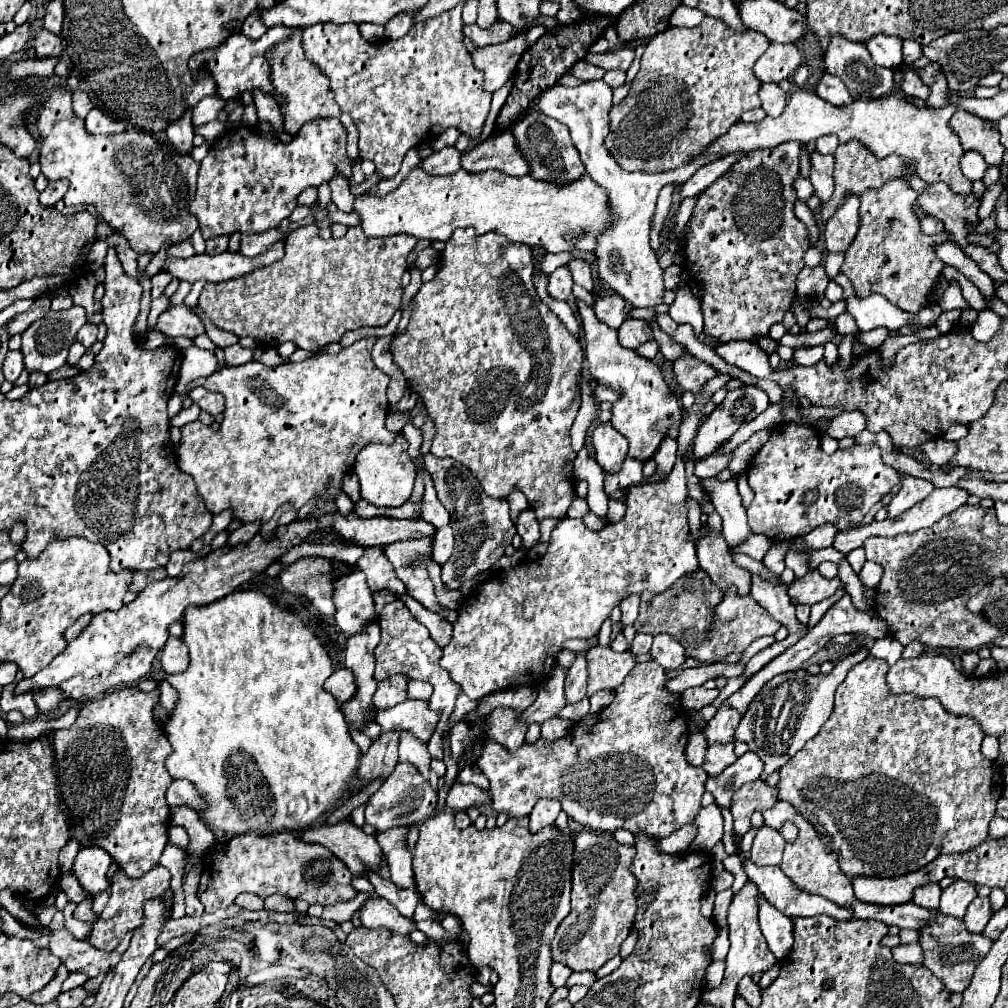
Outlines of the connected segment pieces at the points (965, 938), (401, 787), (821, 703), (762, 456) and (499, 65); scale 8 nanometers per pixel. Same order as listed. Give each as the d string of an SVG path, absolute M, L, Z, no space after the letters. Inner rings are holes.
M939 913L935 917L935 921L931 921L927 927L923 927L921 931L921 937L919 937L919 943L923 947L923 965L937 977L943 981L945 989L955 993L955 991L963 991L971 977L973 977L973 971L975 967L979 965L979 961L989 953L991 949L991 943L987 937L983 935L975 935L975 933L969 933L963 925L961 919L955 919L955 917L947 917L943 913Z
M397 763L391 777L369 799L365 809L365 823L373 825L375 831L387 831L391 827L419 823L433 815L435 803L437 803L437 791L431 789L431 785L419 775L419 771L411 763Z
M861 649L845 657L843 661L839 661L839 665L833 667L829 675L823 675L823 673L811 675L805 669L799 669L795 673L793 671L783 673L773 677L759 691L755 701L751 701L751 705L747 707L747 713L743 713L741 723L735 729L735 739L745 741L749 745L749 751L757 753L759 759L765 763L761 779L767 779L769 773L773 773L775 769L781 769L799 749L803 749L803 745L811 737L819 733L821 725L829 719L833 711L833 693L837 685L845 679L849 669L855 663L861 663L867 655L869 655L867 649Z
M779 423L771 429L769 441L753 457L747 469L747 479L755 493L755 499L747 507L749 527L753 533L761 533L771 541L793 541L821 523L833 523L837 529L847 529L853 523L859 523L863 515L895 487L899 473L881 461L877 445L853 445L849 449L837 449L833 455L825 455L815 429L795 423Z
M515 33L511 39L499 45L487 45L487 47L475 47L473 51L473 63L477 69L485 73L485 89L495 93L515 71L521 53L527 49L525 35Z

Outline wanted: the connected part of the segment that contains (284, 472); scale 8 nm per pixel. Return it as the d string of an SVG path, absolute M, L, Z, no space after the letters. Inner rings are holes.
M365 337L351 347L343 347L337 355L323 353L301 363L267 367L249 361L239 367L221 367L207 377L203 387L221 393L227 401L223 423L217 431L207 425L199 427L199 421L183 425L177 465L193 477L197 493L211 513L231 509L233 517L241 523L265 523L283 505L291 505L299 511L313 497L335 503L337 495L343 493L343 477L353 469L357 453L369 443L391 445L391 441L395 441L399 433L391 433L385 427L389 377L371 361L375 341L377 337Z

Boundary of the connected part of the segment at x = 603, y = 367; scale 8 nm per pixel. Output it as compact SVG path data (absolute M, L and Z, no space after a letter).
M577 301L579 315L585 331L585 357L589 361L589 377L597 385L605 385L613 391L617 391L621 397L611 407L611 425L629 441L627 457L637 461L649 461L653 453L657 451L659 443L665 439L667 431L673 425L679 425L683 419L683 409L675 395L671 393L669 385L663 379L661 367L645 357L639 357L637 351L625 349L617 341L617 329L607 327L601 323L593 307L585 305L583 301Z

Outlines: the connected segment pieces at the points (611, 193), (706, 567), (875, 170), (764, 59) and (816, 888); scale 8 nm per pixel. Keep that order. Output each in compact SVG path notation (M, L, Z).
M585 81L577 87L553 85L531 99L529 111L545 113L547 117L565 123L571 129L571 141L581 155L581 161L595 183L607 191L607 205L611 213L611 223L597 239L597 273L603 285L613 293L631 301L633 307L655 307L663 297L663 269L657 263L657 255L649 245L649 227L655 213L655 201L665 185L681 185L687 181L701 165L715 161L717 157L695 157L691 163L681 165L669 173L631 173L619 167L617 161L607 153L605 137L609 133L609 109L613 91L603 81Z
M713 533L703 537L697 545L697 557L699 567L723 593L727 593L727 589L731 587L735 587L743 595L751 593L751 573L733 563L729 545L723 537Z
M849 141L849 143L845 143L845 145L839 145L839 149L835 151L835 193L833 193L833 197L831 197L827 203L823 203L823 207L821 207L821 217L823 217L823 221L827 221L827 219L835 213L835 207L841 203L841 199L843 199L847 193L861 195L865 189L879 187L879 185L883 185L883 183L885 183L887 179L891 179L891 177L901 177L901 175L903 175L903 173L901 173L903 165L911 165L911 169L915 169L909 159L901 159L901 157L897 157L897 155L889 155L889 157L885 157L885 159L877 159L877 157L875 157L873 153L869 153L869 149L865 149L859 141Z
M771 43L757 59L753 71L761 83L781 83L789 79L801 65L799 49L793 43Z
M777 801L771 809L763 811L763 821L767 827L771 829L781 829L783 823L791 821L797 829L799 835L795 841L785 843L785 851L783 851L783 861L781 861L781 869L783 873L791 879L791 883L795 887L799 887L805 893L811 895L821 895L827 897L829 901L833 901L839 907L849 907L851 903L855 903L855 893L853 893L853 883L851 879L847 879L847 875L839 869L839 853L835 853L831 849L831 839L827 839L825 835L819 835L815 831L815 827L811 823L805 821L803 815L799 815L795 811L793 805L787 805L787 801Z

